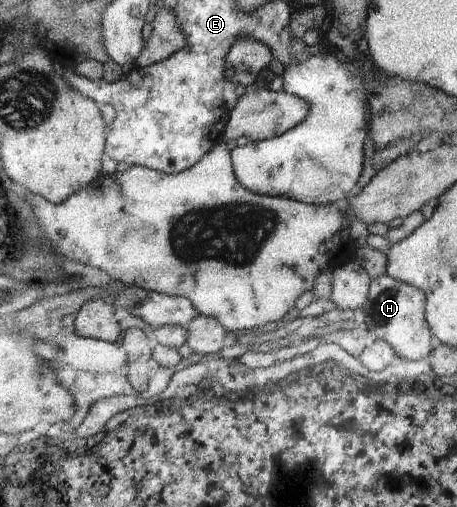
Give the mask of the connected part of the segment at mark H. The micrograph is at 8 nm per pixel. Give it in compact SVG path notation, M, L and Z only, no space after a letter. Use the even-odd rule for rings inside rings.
M385 273L371 279L361 313L368 331L376 337L376 340L388 344L398 359L418 361L428 356L435 343L428 324L424 321L424 309L424 293L420 289L396 281Z

